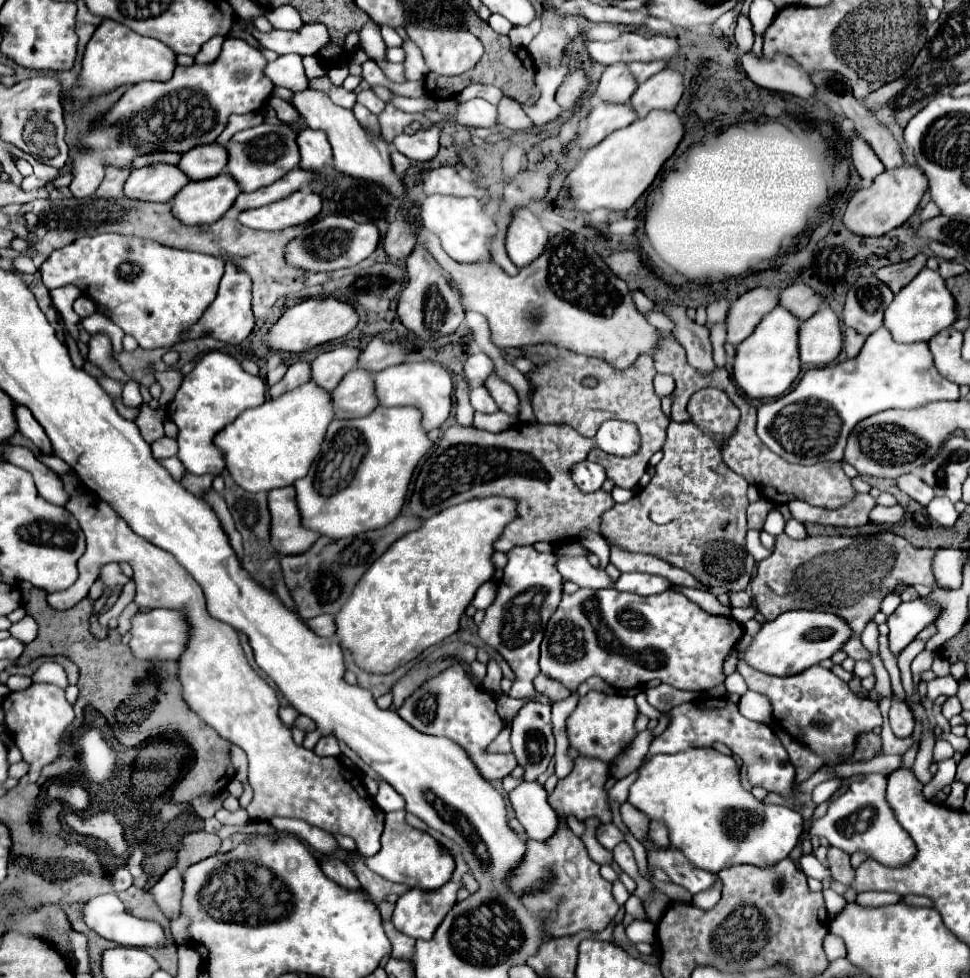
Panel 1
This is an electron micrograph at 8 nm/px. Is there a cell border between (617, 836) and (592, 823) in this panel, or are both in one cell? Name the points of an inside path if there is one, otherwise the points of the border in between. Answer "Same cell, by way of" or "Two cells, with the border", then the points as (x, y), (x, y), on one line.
Two cells, with the border (602, 824), (599, 825), (599, 827), (597, 827), (597, 841), (599, 841), (599, 843), (601, 843), (601, 845), (603, 845), (605, 849), (612, 851)

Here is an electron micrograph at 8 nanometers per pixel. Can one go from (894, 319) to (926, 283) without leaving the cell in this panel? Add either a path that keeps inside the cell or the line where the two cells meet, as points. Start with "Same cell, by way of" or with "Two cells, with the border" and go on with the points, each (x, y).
Same cell, by way of (909, 300)

